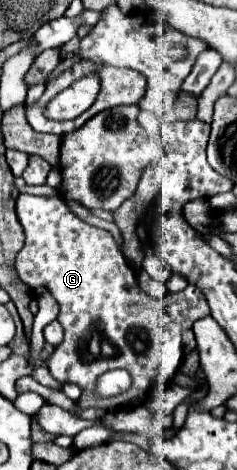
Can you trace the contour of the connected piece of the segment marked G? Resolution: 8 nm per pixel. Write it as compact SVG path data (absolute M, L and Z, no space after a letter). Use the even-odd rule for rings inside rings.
M20 194L16 198L16 216L24 228L26 248L16 254L16 272L20 280L30 286L32 290L44 288L48 290L54 300L60 304L58 322L64 328L64 340L54 348L50 358L44 362L48 372L60 382L78 384L84 394L80 402L84 406L98 406L104 410L118 410L142 404L150 392L150 388L162 386L172 380L178 366L182 364L184 348L182 348L182 330L192 328L192 324L200 318L210 314L206 300L202 300L202 292L196 286L186 286L184 292L178 292L170 298L156 300L138 288L134 270L128 266L126 258L118 250L114 238L100 228L94 228L74 216L68 204L60 198L46 198L46 196L28 196ZM124 368L132 376L132 388L126 394L114 398L94 398L94 382L106 370Z

